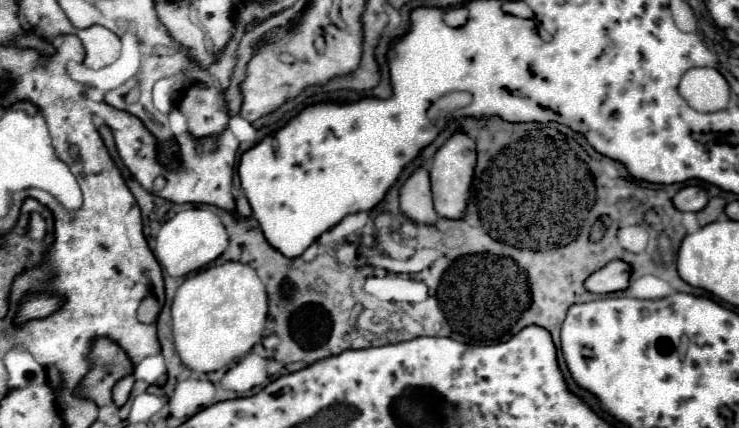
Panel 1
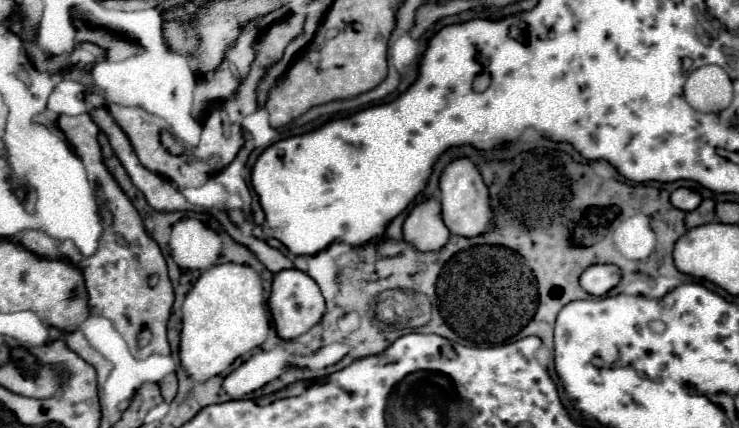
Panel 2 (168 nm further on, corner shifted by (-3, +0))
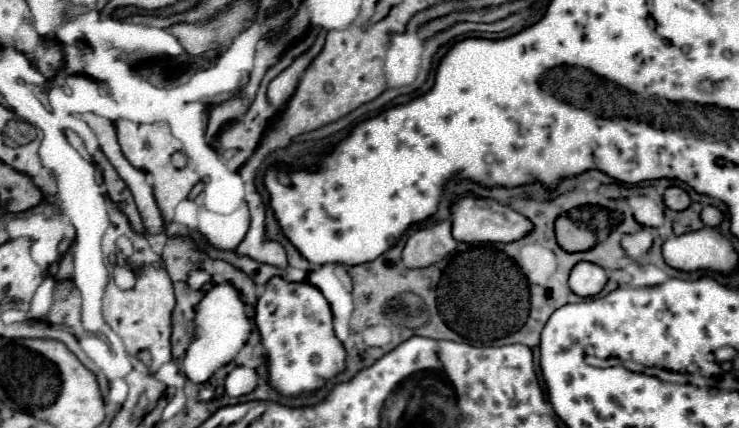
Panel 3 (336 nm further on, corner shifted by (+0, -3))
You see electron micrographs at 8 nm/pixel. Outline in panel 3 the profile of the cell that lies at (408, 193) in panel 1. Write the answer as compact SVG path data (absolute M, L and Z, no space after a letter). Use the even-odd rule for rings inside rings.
M439 221L433 227L421 227L409 235L403 249L405 267L427 267L449 255L457 247L451 237L451 223Z

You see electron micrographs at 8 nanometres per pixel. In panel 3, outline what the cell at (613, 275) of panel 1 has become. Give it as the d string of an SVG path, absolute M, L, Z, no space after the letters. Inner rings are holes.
M577 263L569 277L569 287L581 297L593 297L601 293L607 283L607 271L595 263Z

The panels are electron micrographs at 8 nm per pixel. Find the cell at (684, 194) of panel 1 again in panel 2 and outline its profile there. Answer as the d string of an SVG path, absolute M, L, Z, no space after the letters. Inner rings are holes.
M678 188L670 194L670 202L678 208L678 210L684 210L684 212L690 212L690 210L696 210L702 202L702 196L690 188Z

